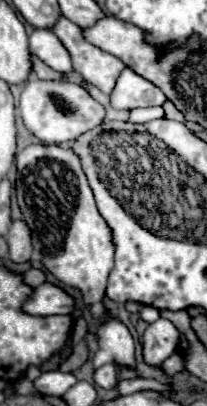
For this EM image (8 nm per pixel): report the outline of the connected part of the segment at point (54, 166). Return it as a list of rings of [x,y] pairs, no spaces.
[[[34,143],[16,155],[16,193],[22,219],[32,231],[32,245],[42,257],[46,271],[82,291],[92,313],[102,319],[106,279],[114,267],[112,229],[100,215],[80,157],[60,145]]]

